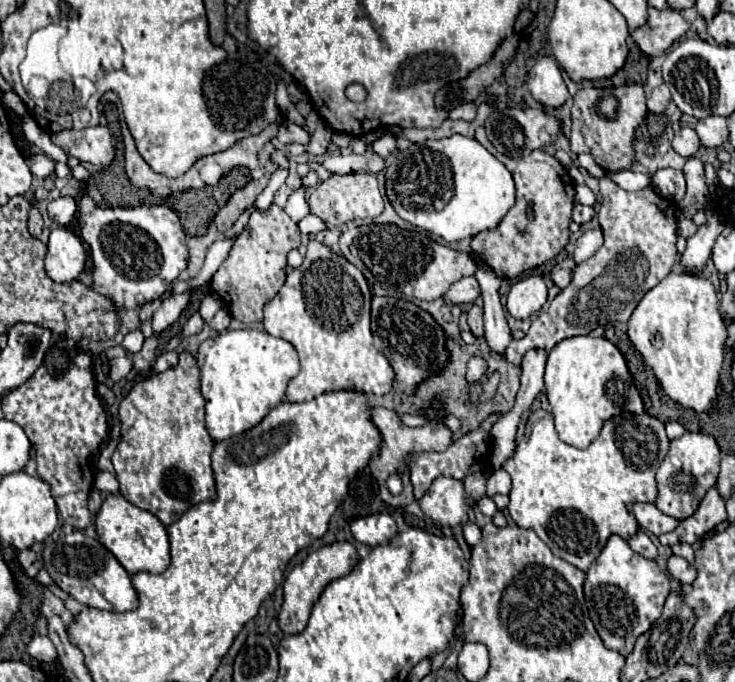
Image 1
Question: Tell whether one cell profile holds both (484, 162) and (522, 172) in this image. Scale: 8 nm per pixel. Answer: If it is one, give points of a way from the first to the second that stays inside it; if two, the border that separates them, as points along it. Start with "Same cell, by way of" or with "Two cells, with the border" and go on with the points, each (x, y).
Two cells, with the border (509, 210), (515, 203), (515, 183), (512, 174), (501, 161), (498, 161), (481, 143), (476, 141), (473, 134)

